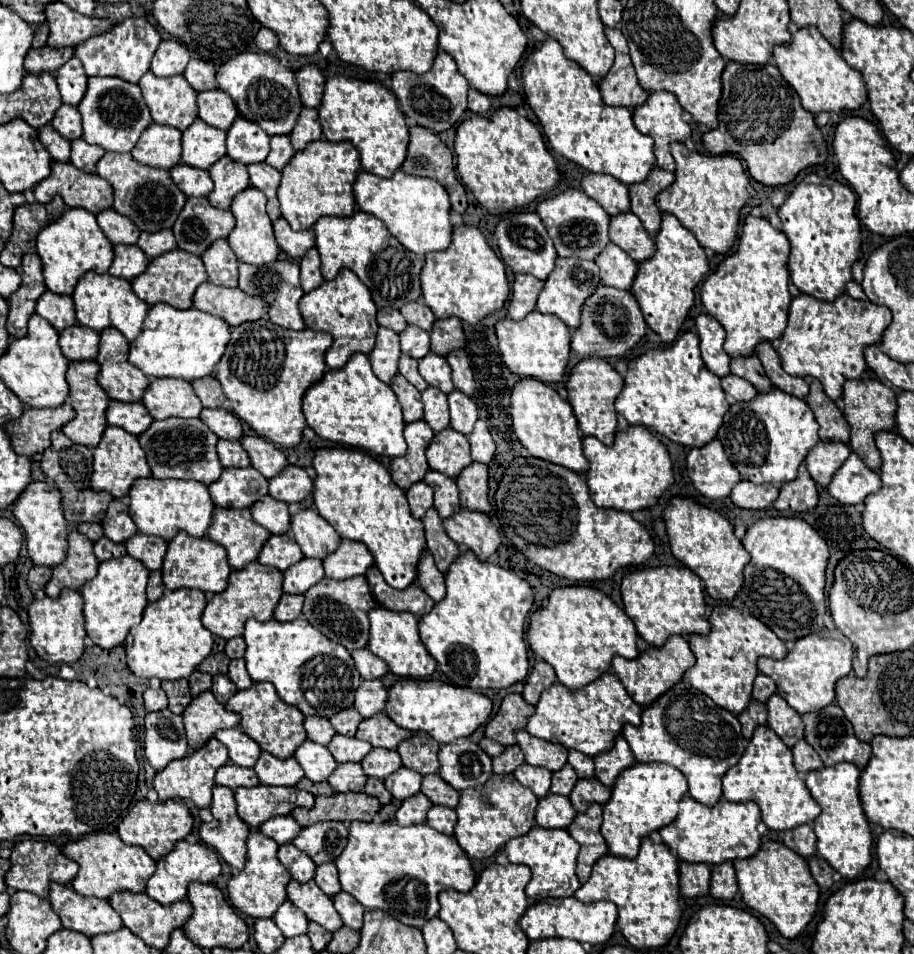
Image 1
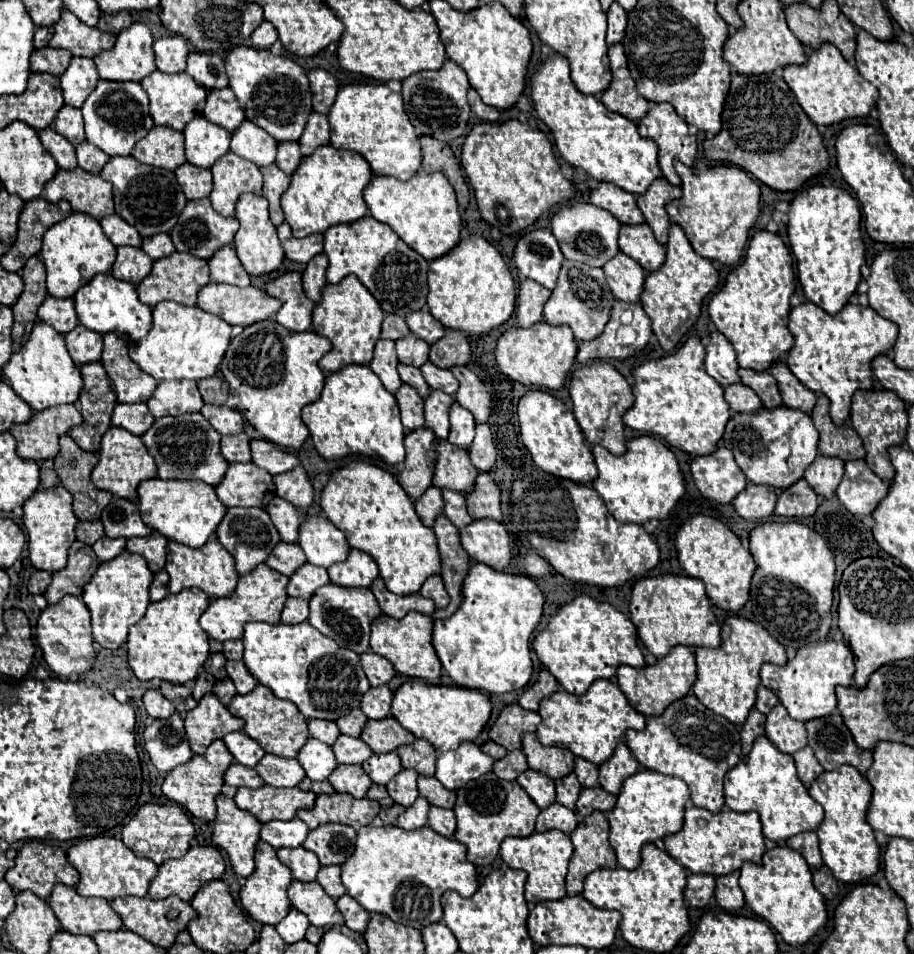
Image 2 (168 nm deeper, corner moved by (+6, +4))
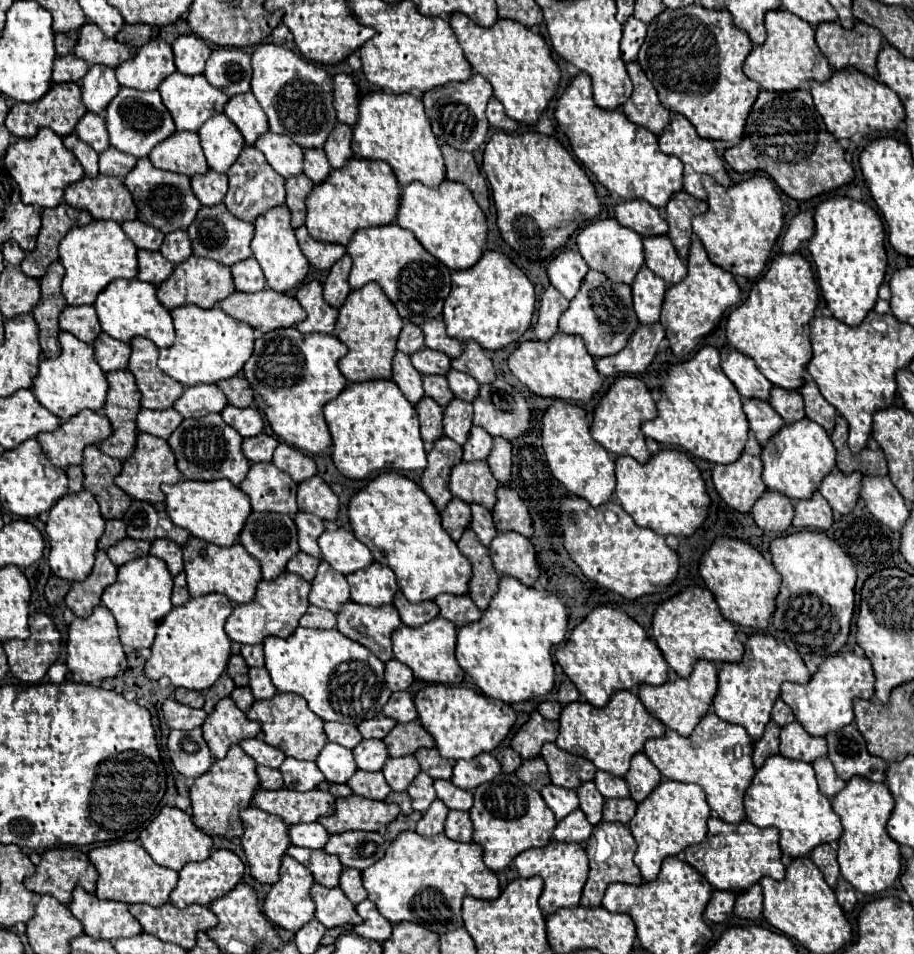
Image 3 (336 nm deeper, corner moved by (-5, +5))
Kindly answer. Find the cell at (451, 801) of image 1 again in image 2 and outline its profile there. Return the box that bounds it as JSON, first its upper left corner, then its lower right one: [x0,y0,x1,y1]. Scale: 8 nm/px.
[418,776,456,808]

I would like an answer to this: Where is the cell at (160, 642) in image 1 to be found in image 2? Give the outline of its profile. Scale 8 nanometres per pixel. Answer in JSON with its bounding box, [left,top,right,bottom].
[128,588,208,684]

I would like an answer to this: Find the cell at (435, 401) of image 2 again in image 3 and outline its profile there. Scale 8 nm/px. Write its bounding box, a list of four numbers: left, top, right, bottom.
[443,399,473,445]

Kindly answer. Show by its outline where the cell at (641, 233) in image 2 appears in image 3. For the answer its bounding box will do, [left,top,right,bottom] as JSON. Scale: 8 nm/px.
[643,235,687,285]

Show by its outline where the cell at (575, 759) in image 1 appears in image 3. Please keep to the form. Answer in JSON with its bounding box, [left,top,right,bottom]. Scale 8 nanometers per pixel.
[595,771,631,799]

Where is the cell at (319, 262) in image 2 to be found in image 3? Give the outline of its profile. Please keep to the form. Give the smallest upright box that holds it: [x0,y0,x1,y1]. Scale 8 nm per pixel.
[323,253,351,309]

